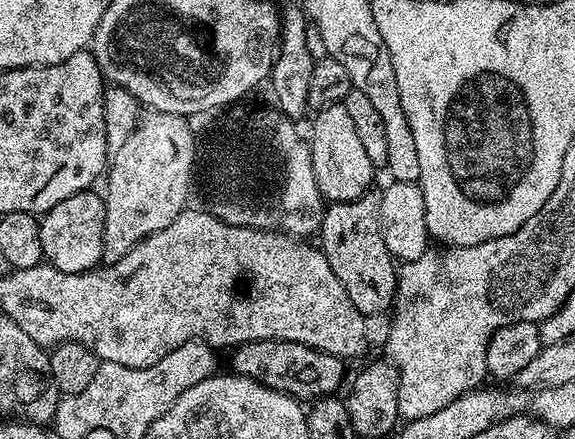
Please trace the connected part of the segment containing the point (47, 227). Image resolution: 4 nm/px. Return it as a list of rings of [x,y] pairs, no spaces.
[[[95,190],[79,191],[66,201],[58,201],[54,209],[43,212],[40,219],[44,259],[66,273],[90,271],[103,260],[102,229],[106,225],[103,198]]]

